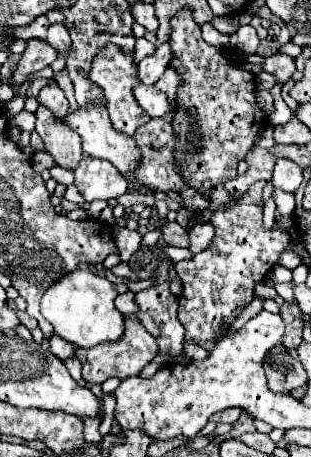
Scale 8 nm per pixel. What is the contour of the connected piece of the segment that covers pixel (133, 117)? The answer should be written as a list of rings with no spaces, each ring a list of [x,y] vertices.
[[[107,44],[105,50],[101,48],[101,52],[97,52],[95,60],[93,60],[93,68],[89,72],[89,78],[103,90],[107,106],[109,106],[109,118],[115,130],[123,132],[123,134],[133,134],[137,126],[149,122],[149,114],[137,104],[137,100],[133,100],[133,84],[137,84],[139,80],[135,78],[135,60],[133,56],[125,56],[125,52],[121,52],[115,44]]]

